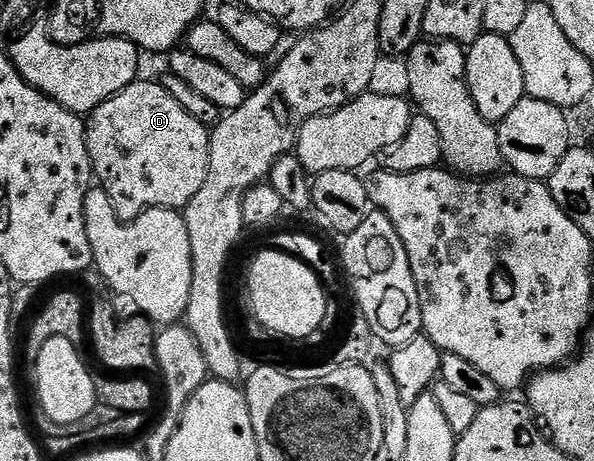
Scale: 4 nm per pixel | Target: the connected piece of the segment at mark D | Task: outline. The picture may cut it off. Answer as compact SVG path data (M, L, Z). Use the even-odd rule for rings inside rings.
M137 81L110 97L97 111L87 116L84 136L95 182L110 197L110 205L114 205L114 213L121 223L133 223L143 211L151 211L154 207L183 209L194 193L202 189L202 181L206 181L210 161L209 128L178 105L163 82Z

